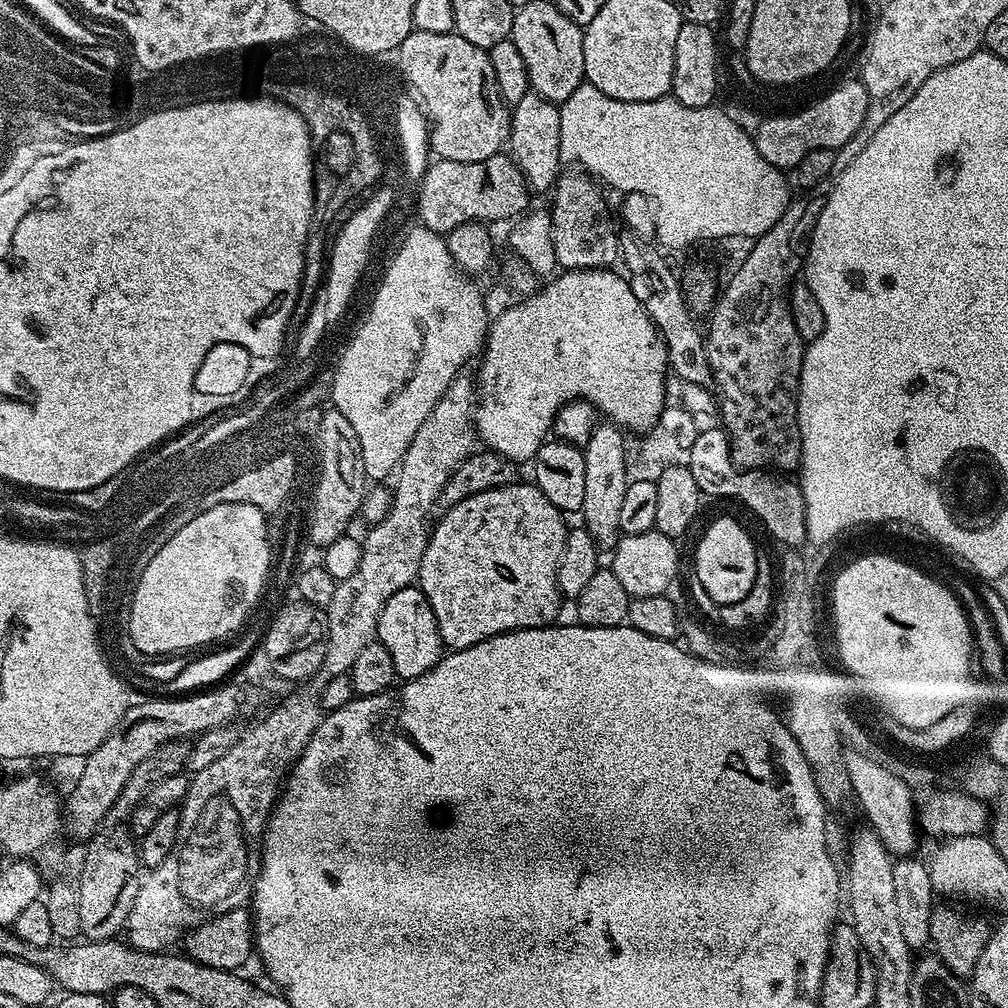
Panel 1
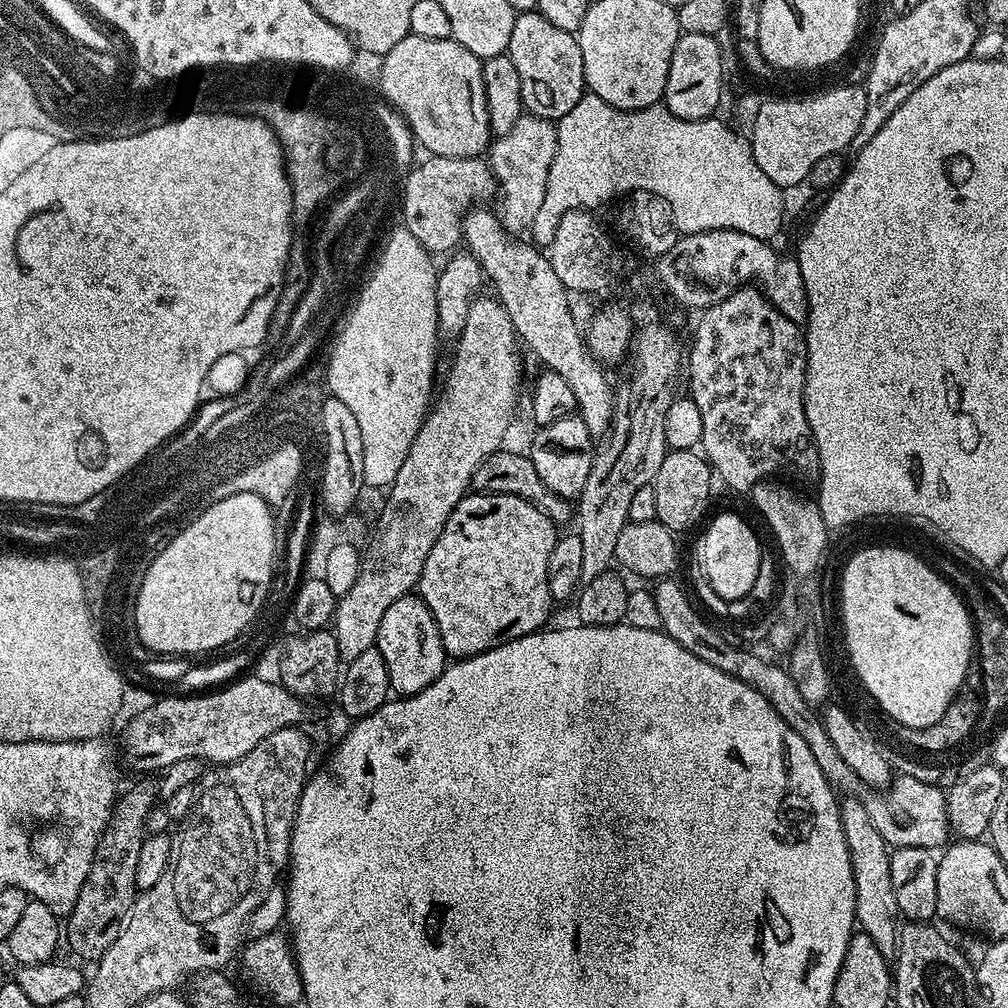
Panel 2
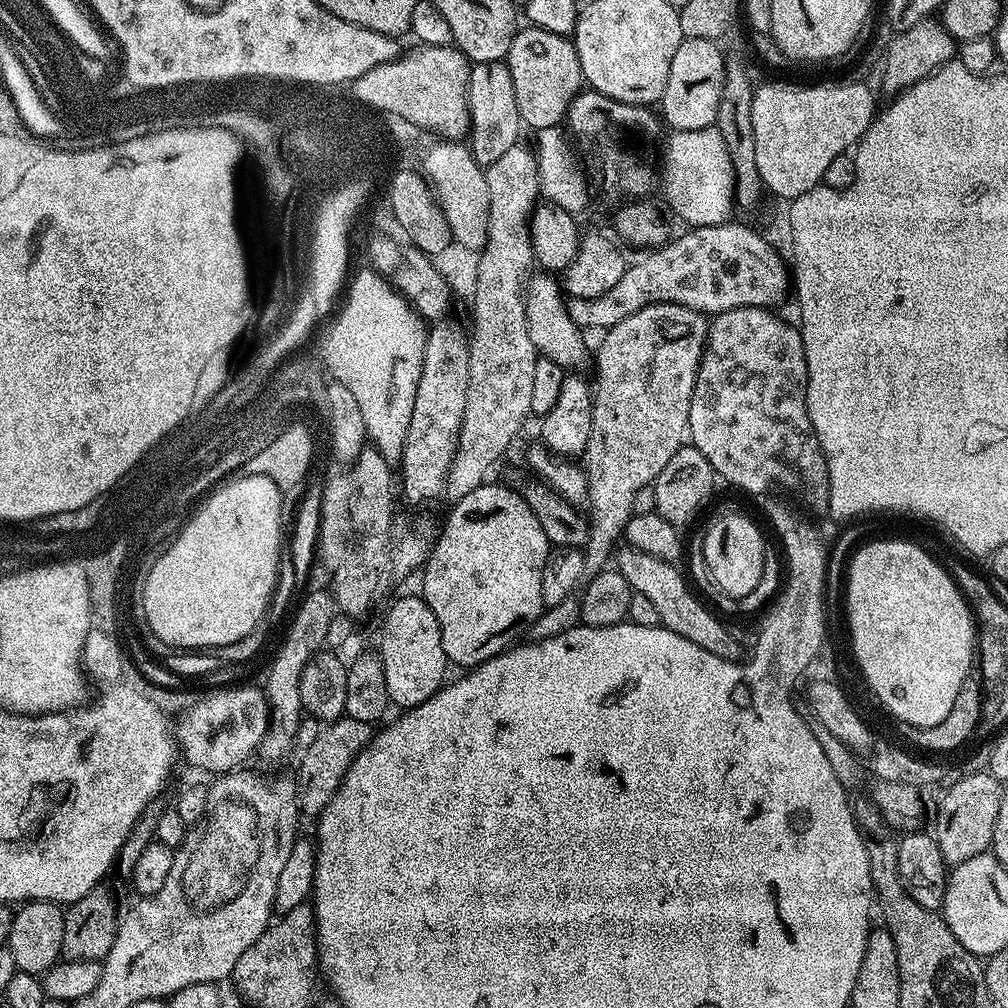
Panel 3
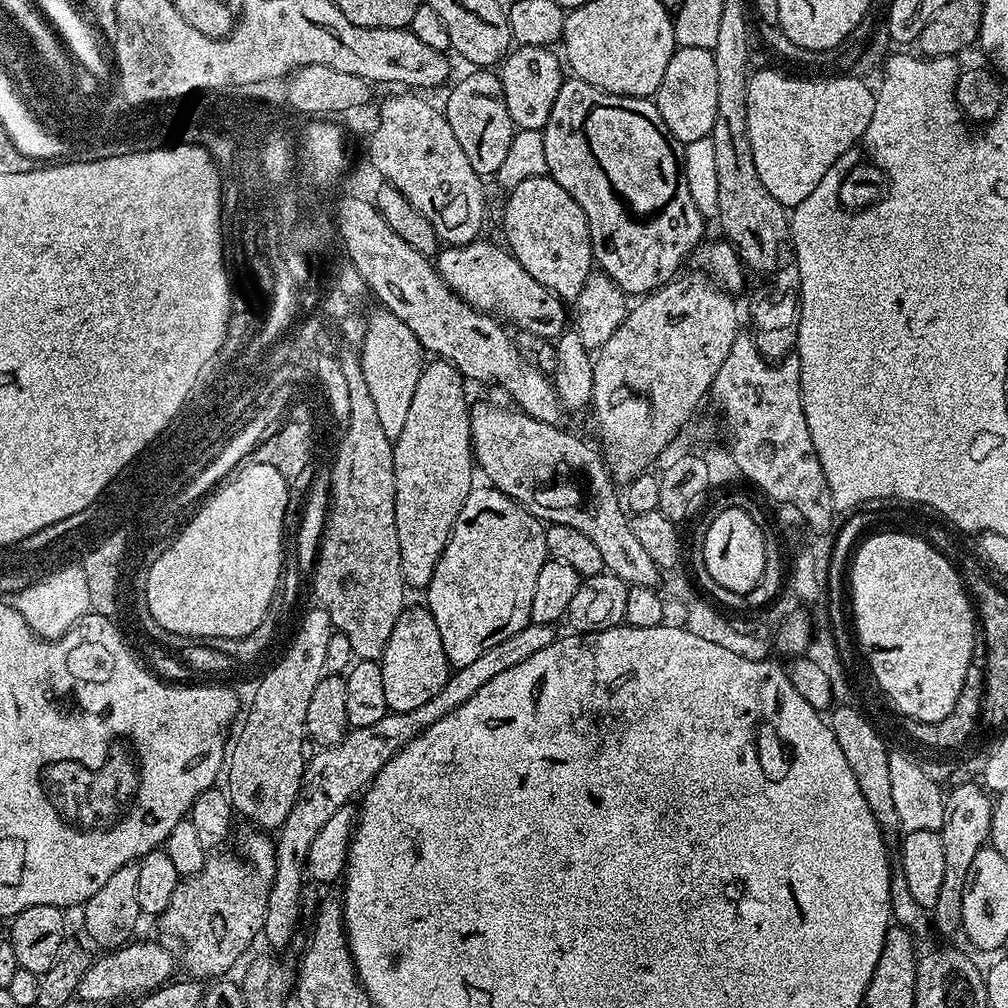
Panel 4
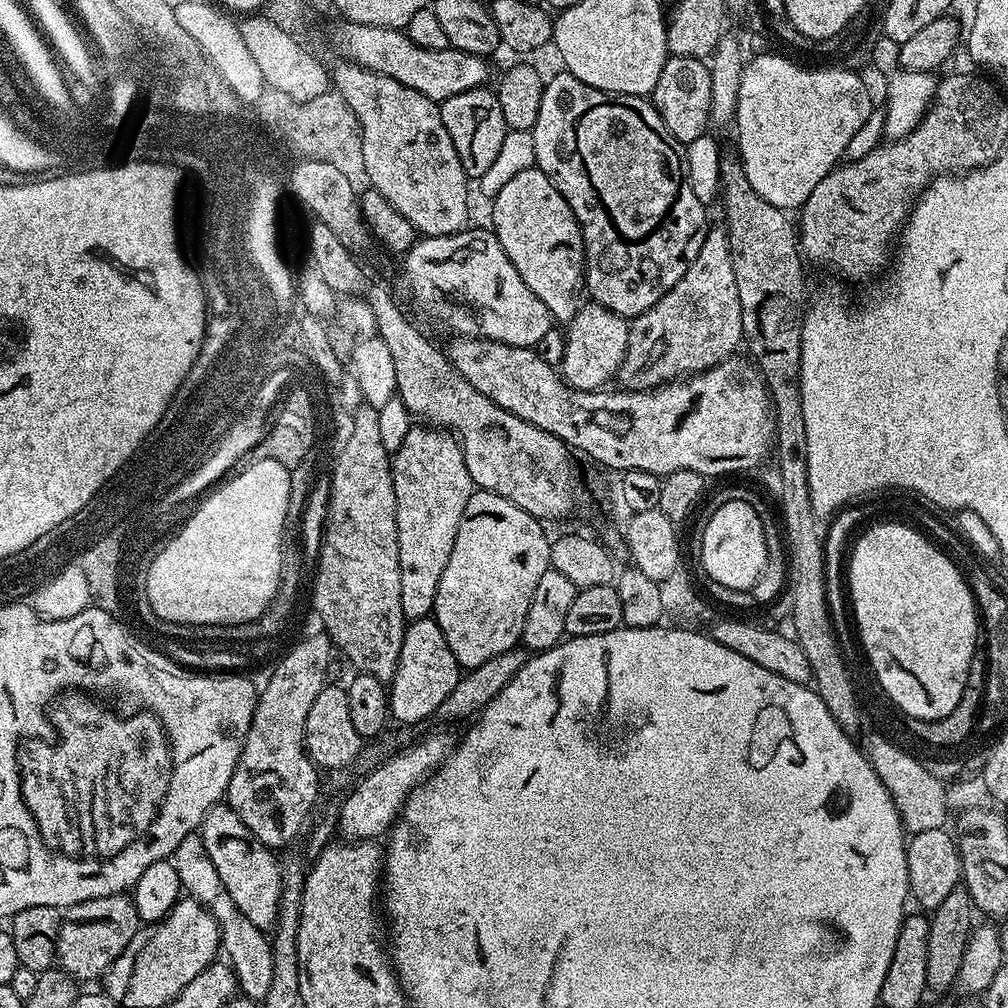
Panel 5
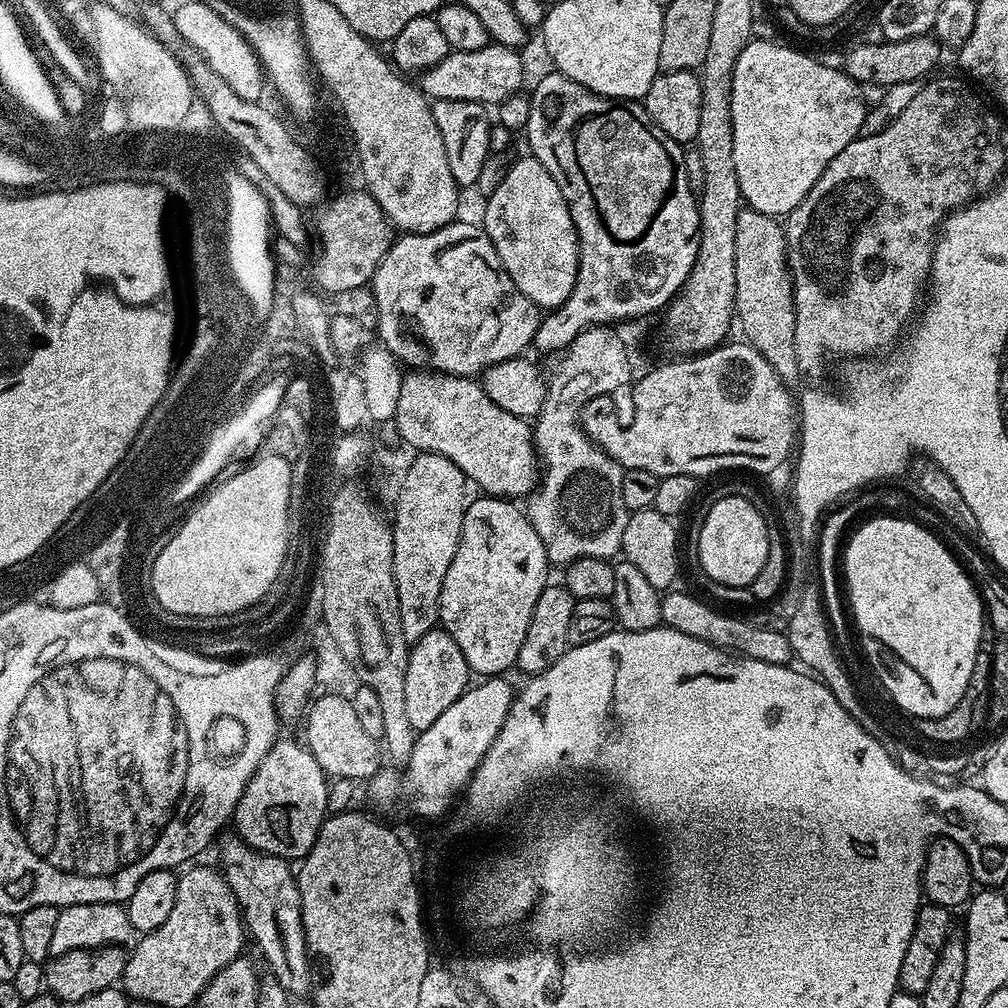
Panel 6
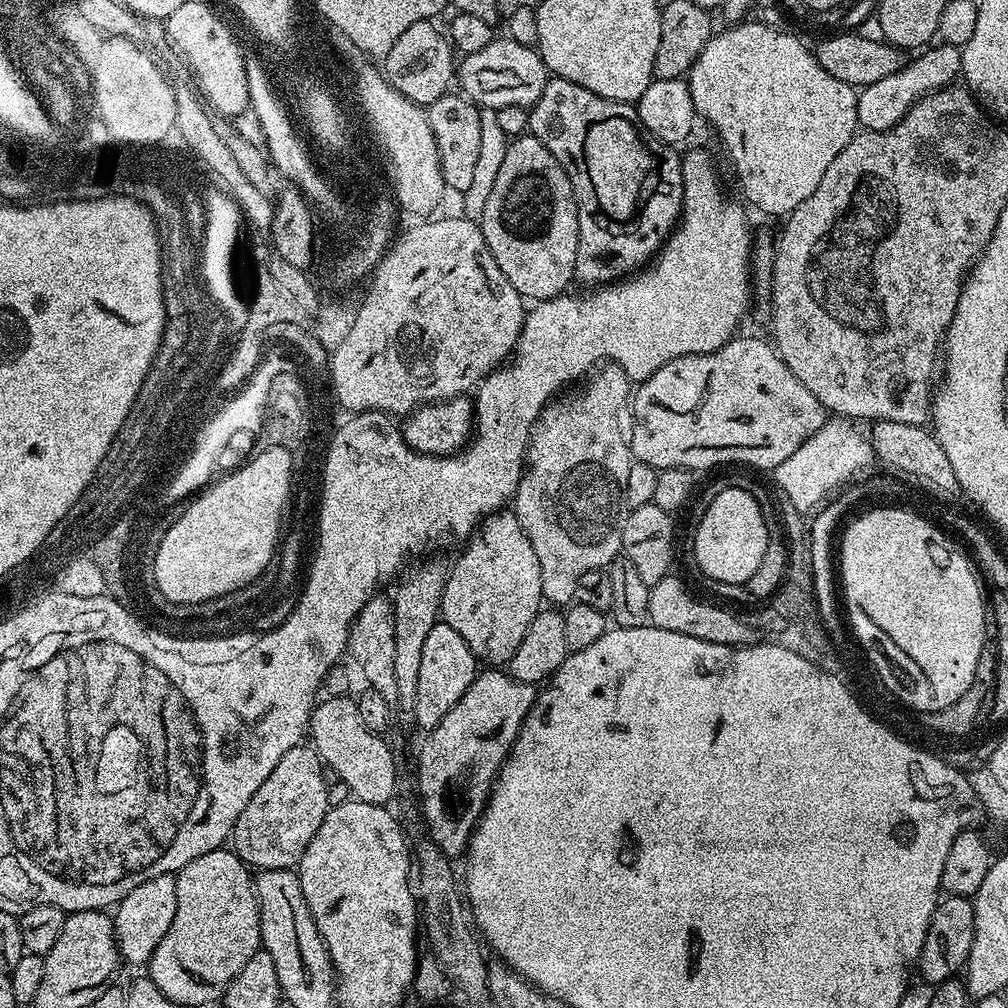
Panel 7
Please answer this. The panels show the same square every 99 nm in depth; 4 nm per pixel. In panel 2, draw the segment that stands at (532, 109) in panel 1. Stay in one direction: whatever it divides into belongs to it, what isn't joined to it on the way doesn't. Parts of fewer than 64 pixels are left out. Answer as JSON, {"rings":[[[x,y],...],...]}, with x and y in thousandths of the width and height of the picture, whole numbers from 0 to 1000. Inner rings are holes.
{"rings":[[[523,113],[516,115],[514,121],[510,121],[510,126],[500,135],[492,135],[487,140],[482,151],[482,158],[492,178],[494,199],[496,198],[494,213],[496,223],[501,229],[507,232],[520,232],[527,227],[530,216],[533,215],[534,208],[537,207],[538,200],[541,199],[542,177],[546,177],[546,161],[550,161],[550,149],[554,149],[554,133],[551,122],[542,117]]]}

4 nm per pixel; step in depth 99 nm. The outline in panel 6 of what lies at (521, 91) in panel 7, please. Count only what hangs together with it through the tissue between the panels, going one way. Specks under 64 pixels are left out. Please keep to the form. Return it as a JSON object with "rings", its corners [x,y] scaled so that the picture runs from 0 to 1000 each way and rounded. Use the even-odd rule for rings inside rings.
{"rings":[[[487,42],[478,50],[462,50],[461,52],[448,50],[445,51],[442,58],[438,58],[438,62],[435,62],[429,67],[424,67],[421,71],[416,72],[415,86],[429,101],[461,99],[462,101],[474,101],[481,105],[492,105],[503,99],[504,96],[513,94],[519,88],[516,86],[520,83],[520,63],[516,61],[516,55],[517,53],[513,49]]]}

